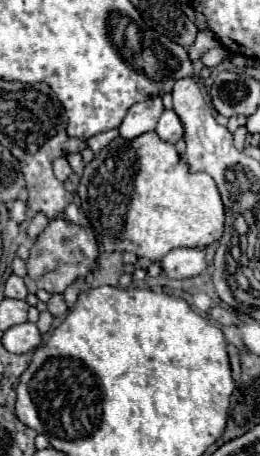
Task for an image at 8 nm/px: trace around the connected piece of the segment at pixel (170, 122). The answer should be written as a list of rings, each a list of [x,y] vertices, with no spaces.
[[[164,110],[164,114],[158,120],[156,134],[162,140],[172,142],[172,144],[176,144],[184,136],[184,126],[182,126],[182,122],[180,122],[180,118],[178,118],[178,114],[174,110]]]

